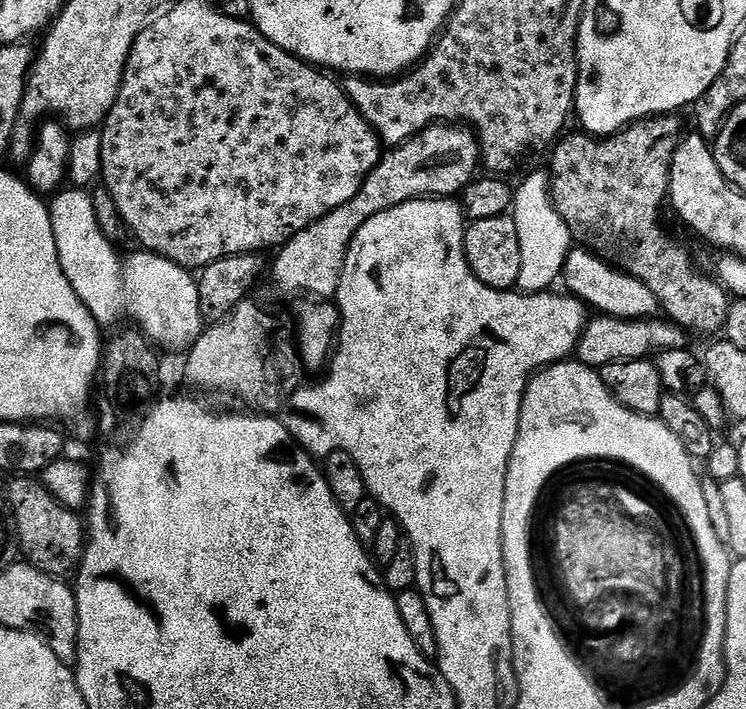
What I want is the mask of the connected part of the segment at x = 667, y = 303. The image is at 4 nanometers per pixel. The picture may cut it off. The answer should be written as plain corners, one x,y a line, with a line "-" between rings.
665,114
638,120
607,138
565,135
550,152
552,204
566,222
573,241
616,271
638,278
654,294
659,311
667,319
685,333
715,337
724,330
729,293
719,280
703,276
692,265
691,254
675,244
660,225
660,211
668,200
672,155
682,139
676,119

